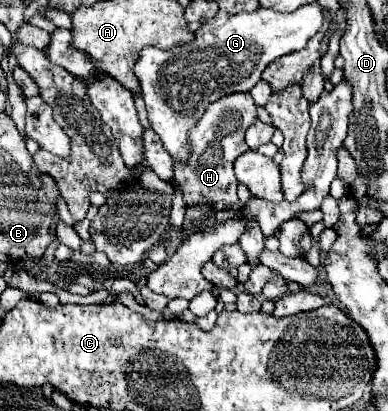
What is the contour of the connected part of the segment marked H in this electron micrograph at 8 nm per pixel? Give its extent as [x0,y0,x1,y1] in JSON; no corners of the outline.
[173,93,257,205]

